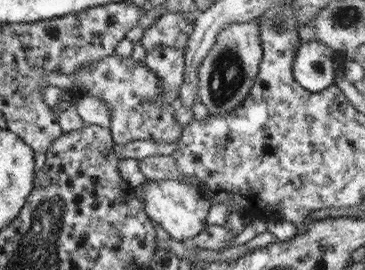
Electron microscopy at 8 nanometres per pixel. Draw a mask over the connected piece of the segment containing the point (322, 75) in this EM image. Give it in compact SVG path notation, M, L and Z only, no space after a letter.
M304 40L296 49L291 73L304 90L320 93L334 82L337 68L343 70L346 60L318 40Z

